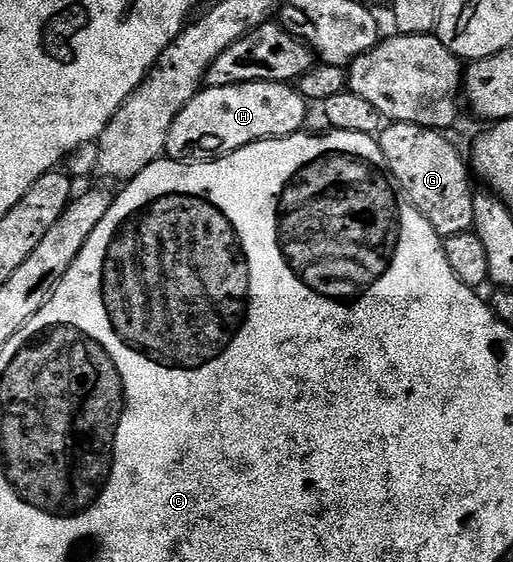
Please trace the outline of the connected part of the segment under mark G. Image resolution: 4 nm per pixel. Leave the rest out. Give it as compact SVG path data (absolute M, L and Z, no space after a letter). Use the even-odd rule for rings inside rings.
M390 123L382 127L379 143L383 158L401 187L401 193L431 222L442 238L463 234L473 226L473 198L475 188L469 185L471 168L461 157L461 152L436 128L424 128L414 124Z

